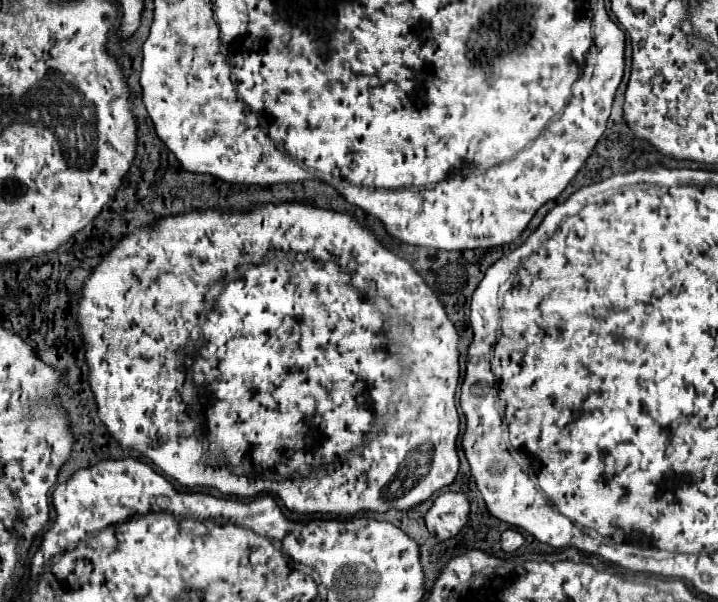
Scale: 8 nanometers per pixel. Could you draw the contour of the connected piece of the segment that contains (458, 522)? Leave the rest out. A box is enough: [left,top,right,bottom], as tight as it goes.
[425,491,469,541]

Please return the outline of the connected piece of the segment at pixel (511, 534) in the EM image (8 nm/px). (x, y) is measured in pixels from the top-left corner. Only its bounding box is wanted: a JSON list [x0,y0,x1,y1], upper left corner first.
[501,529,523,553]

